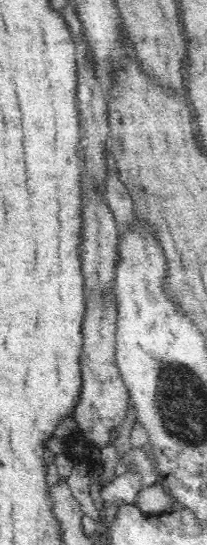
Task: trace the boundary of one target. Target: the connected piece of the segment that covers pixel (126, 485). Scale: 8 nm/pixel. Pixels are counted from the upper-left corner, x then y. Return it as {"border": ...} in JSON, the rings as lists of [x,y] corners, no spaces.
{"border":[[[127,472],[117,476],[108,485],[102,486],[100,495],[103,499],[104,509],[109,505],[124,506],[135,503],[137,494],[141,489],[141,474]]]}

